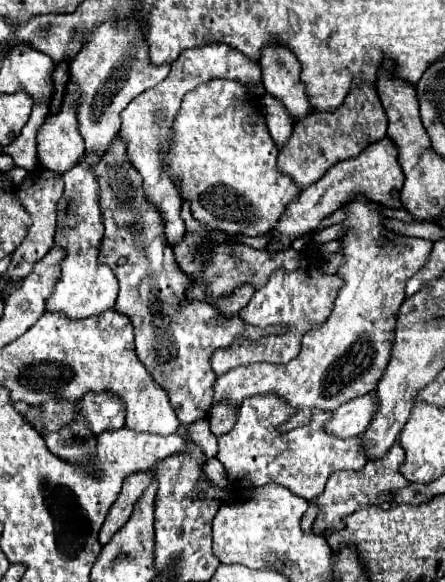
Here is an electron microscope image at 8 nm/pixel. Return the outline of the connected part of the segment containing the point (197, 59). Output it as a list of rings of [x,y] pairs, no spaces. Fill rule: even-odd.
[[[206,43],[206,45],[194,47],[194,49],[186,49],[172,63],[170,73],[162,83],[140,93],[122,111],[122,127],[120,127],[118,135],[122,139],[126,139],[128,159],[144,177],[144,189],[146,189],[148,199],[154,205],[158,205],[158,209],[164,217],[166,239],[170,245],[180,241],[180,237],[186,233],[186,227],[182,225],[182,219],[180,219],[182,199],[180,199],[178,183],[174,183],[174,175],[164,169],[164,147],[166,147],[164,143],[170,143],[170,139],[172,139],[172,123],[176,119],[176,113],[180,111],[180,103],[182,103],[182,97],[186,95],[186,91],[194,89],[206,81],[212,81],[212,79],[232,79],[242,85],[260,85],[262,83],[260,63],[254,59],[248,59],[246,55],[242,55],[240,51],[236,51],[224,43]]]

